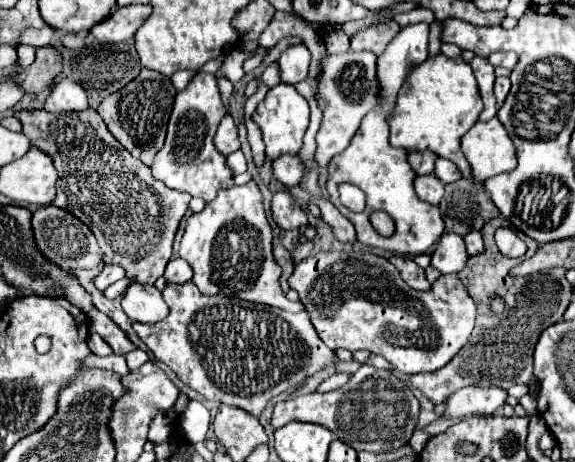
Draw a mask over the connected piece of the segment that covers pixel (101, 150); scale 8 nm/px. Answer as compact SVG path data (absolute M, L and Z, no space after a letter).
M86 109L84 113L20 111L16 117L32 145L54 161L58 171L58 195L54 205L74 213L92 229L104 253L104 263L124 267L126 277L140 283L152 285L162 277L172 255L176 229L192 197L156 181L150 169L112 137L94 109Z

